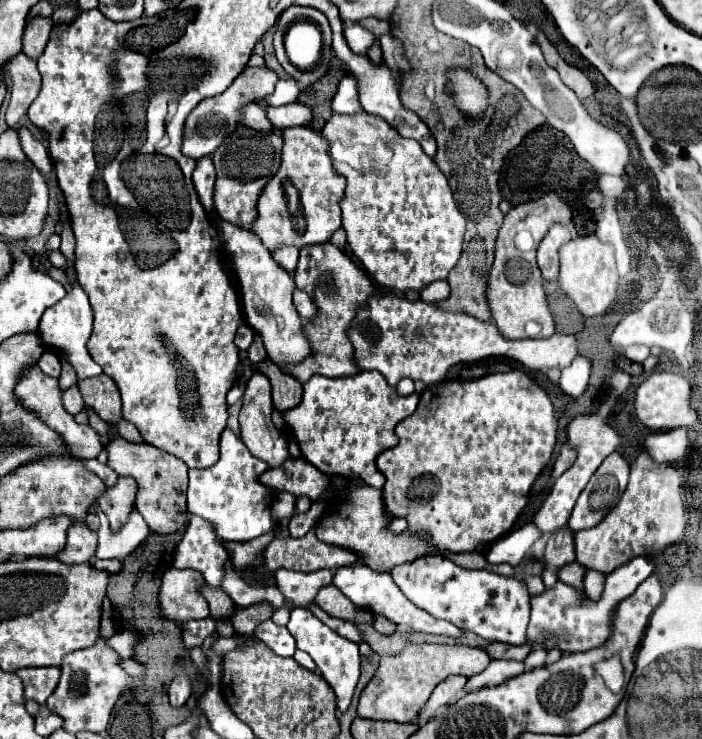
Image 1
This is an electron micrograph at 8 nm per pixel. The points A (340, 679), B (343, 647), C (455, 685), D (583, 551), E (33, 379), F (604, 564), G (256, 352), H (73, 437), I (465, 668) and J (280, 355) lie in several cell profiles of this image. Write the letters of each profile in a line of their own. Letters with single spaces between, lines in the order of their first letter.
A B
C
D F
E H
G
I
J

